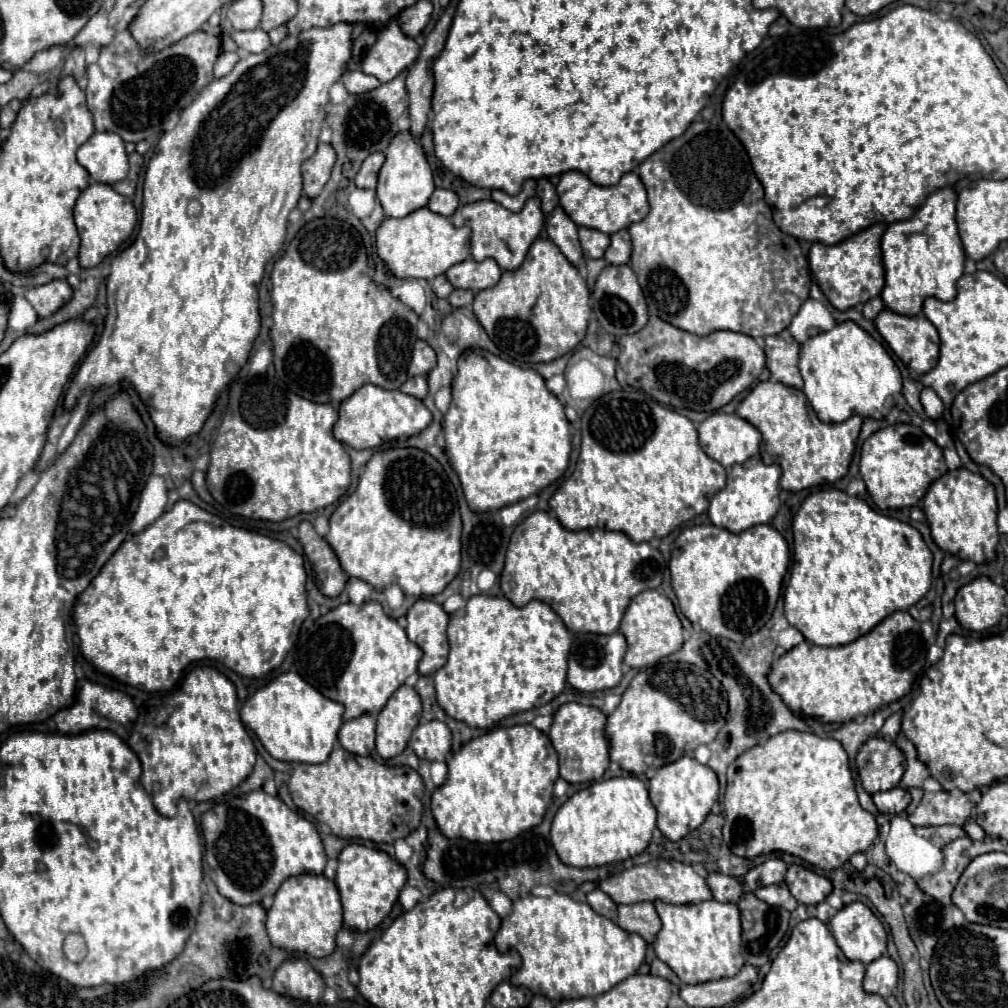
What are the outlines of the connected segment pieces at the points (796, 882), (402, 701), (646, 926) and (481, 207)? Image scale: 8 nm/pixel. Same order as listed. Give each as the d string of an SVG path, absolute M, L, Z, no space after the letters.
M790 865L784 883L794 895L794 899L802 905L818 905L826 901L832 891L832 883L826 877L816 875L802 865Z
M402 685L376 717L376 751L382 759L392 759L406 749L420 715L420 695L412 687Z
M634 903L634 905L618 905L618 925L628 933L638 933L646 943L652 943L662 927L660 917L652 903Z
M532 197L526 201L524 209L518 213L508 211L506 207L498 205L496 201L476 201L456 209L452 215L452 225L462 227L468 225L472 229L472 257L474 261L484 261L486 257L494 259L500 269L514 271L522 265L530 245L536 241L544 227L544 213L540 209L540 199Z

